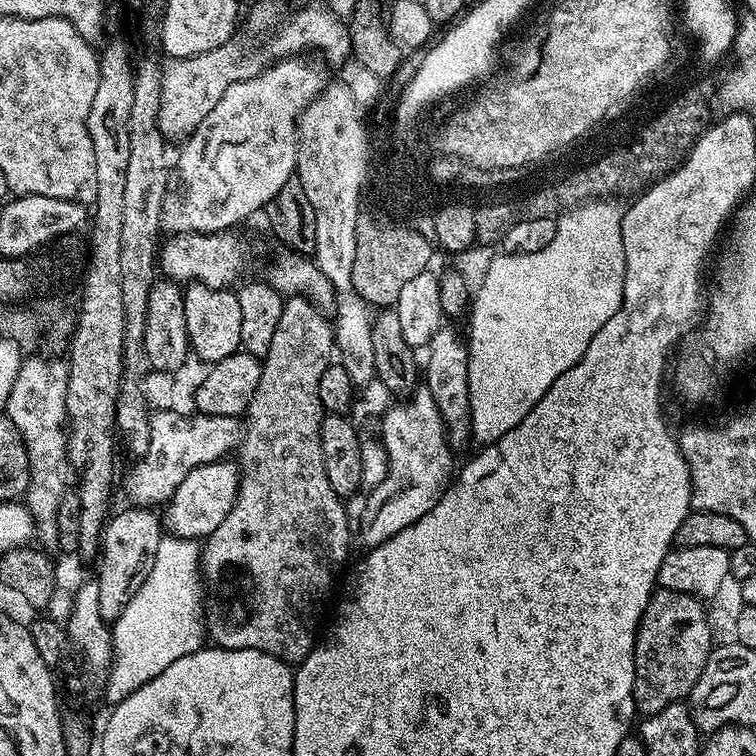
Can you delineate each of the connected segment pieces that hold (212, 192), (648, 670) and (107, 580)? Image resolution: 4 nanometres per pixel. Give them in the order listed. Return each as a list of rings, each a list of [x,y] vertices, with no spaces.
[[[304,58],[277,60],[269,63],[254,78],[239,80],[230,85],[222,94],[218,106],[214,106],[214,110],[210,110],[210,114],[206,114],[206,118],[197,126],[195,132],[183,141],[184,149],[179,149],[174,165],[174,175],[172,181],[168,183],[168,193],[162,202],[162,218],[160,222],[163,231],[168,234],[177,232],[223,232],[240,226],[236,224],[242,223],[247,216],[254,215],[259,208],[260,211],[267,209],[270,198],[274,198],[274,194],[278,194],[278,190],[282,190],[282,186],[286,186],[286,182],[296,171],[297,120],[303,114],[304,108],[317,97],[321,88],[319,70],[314,65],[307,64]]]
[[[657,587],[646,602],[646,610],[636,631],[632,697],[637,713],[641,717],[653,716],[658,710],[666,710],[666,706],[688,698],[713,647],[705,601],[678,590]]]
[[[127,506],[120,513],[109,515],[104,525],[102,537],[102,556],[100,576],[97,577],[98,610],[102,610],[102,618],[114,622],[126,610],[130,598],[138,594],[138,586],[146,582],[146,574],[150,574],[150,566],[154,566],[154,554],[158,554],[158,542],[162,535],[162,520],[156,516],[151,507]]]

